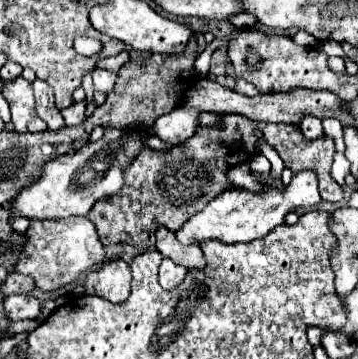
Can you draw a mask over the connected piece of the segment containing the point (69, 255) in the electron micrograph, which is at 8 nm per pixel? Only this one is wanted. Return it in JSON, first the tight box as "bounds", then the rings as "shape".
{"bounds":[16,217,104,293],"shape":[[[70,217],[66,221],[32,221],[26,231],[26,243],[16,263],[16,271],[30,275],[38,289],[50,293],[78,281],[86,269],[102,265],[104,261],[104,245],[100,243],[88,217]]]}

